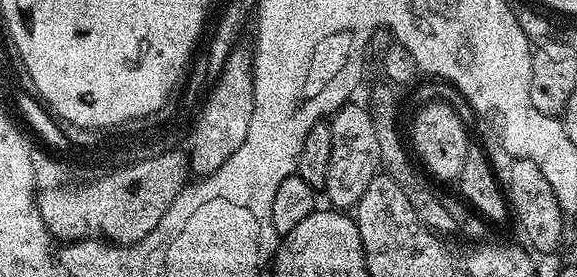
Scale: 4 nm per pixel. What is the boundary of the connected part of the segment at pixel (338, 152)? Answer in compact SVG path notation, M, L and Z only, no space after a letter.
M349 103L337 109L330 118L334 147L330 147L330 175L322 190L328 196L327 204L340 211L351 210L362 199L370 179L381 172L378 138L374 132L374 119L367 108Z

